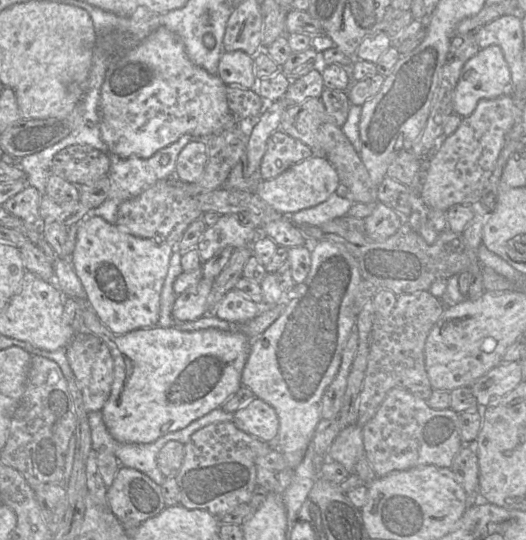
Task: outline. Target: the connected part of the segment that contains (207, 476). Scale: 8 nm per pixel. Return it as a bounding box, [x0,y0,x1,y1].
[175,421,273,517]

